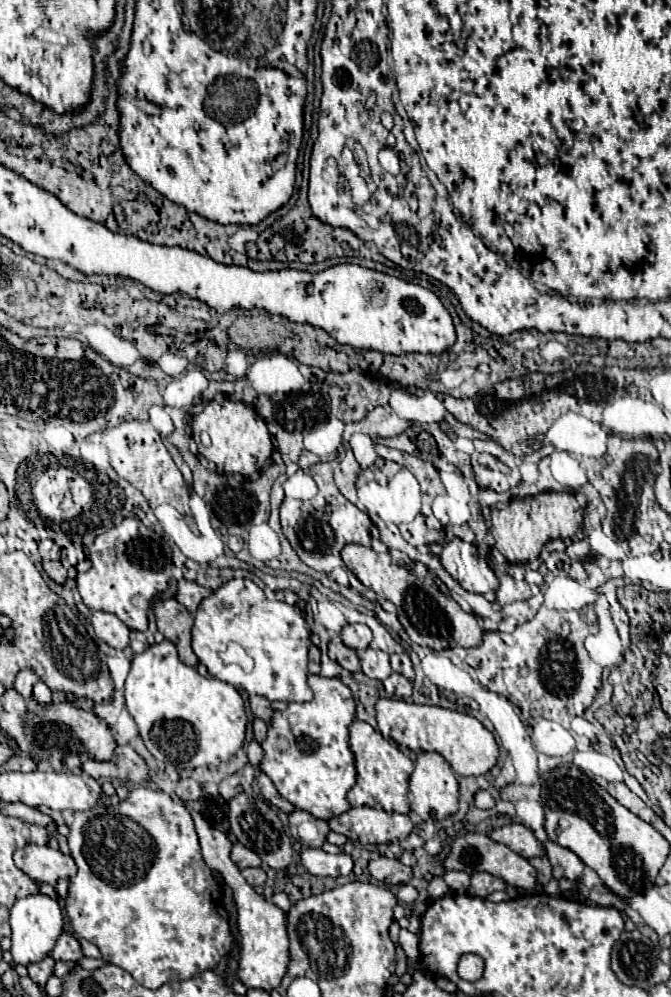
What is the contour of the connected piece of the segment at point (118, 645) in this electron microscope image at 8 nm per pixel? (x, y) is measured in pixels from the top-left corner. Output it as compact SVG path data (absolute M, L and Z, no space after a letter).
M96 611L92 615L92 627L98 639L102 639L106 645L114 649L126 649L128 647L128 627L112 613Z

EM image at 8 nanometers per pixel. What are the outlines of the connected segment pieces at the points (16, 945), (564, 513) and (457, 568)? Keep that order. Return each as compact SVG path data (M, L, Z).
M28 895L24 899L18 899L18 903L14 903L12 911L10 911L10 925L12 925L12 957L14 963L20 965L30 965L30 963L38 963L44 957L50 955L50 951L56 945L56 939L62 935L62 911L58 907L58 901L48 897L48 895Z
M540 493L526 499L510 501L504 509L492 511L492 535L496 549L510 563L528 563L540 557L544 545L552 539L568 539L582 525L584 510L572 493Z
M454 539L444 545L440 555L444 569L470 593L486 595L498 589L498 577L490 565L480 559L476 545L462 539Z

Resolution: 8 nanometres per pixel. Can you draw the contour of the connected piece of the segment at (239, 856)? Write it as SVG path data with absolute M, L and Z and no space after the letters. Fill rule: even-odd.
M234 843L230 857L232 857L232 861L234 861L240 869L260 867L260 863L262 863L262 861L258 859L258 855L254 855L254 851L250 851L248 847L244 847L242 843Z

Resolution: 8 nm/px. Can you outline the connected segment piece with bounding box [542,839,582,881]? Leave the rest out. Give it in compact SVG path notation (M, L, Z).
M546 839L542 843L542 847L544 847L546 857L550 859L550 865L554 869L554 877L556 879L562 879L562 877L566 877L570 881L580 879L580 875L582 875L582 861L578 859L578 855L574 855L570 849L560 847L558 843L554 843L550 839Z

